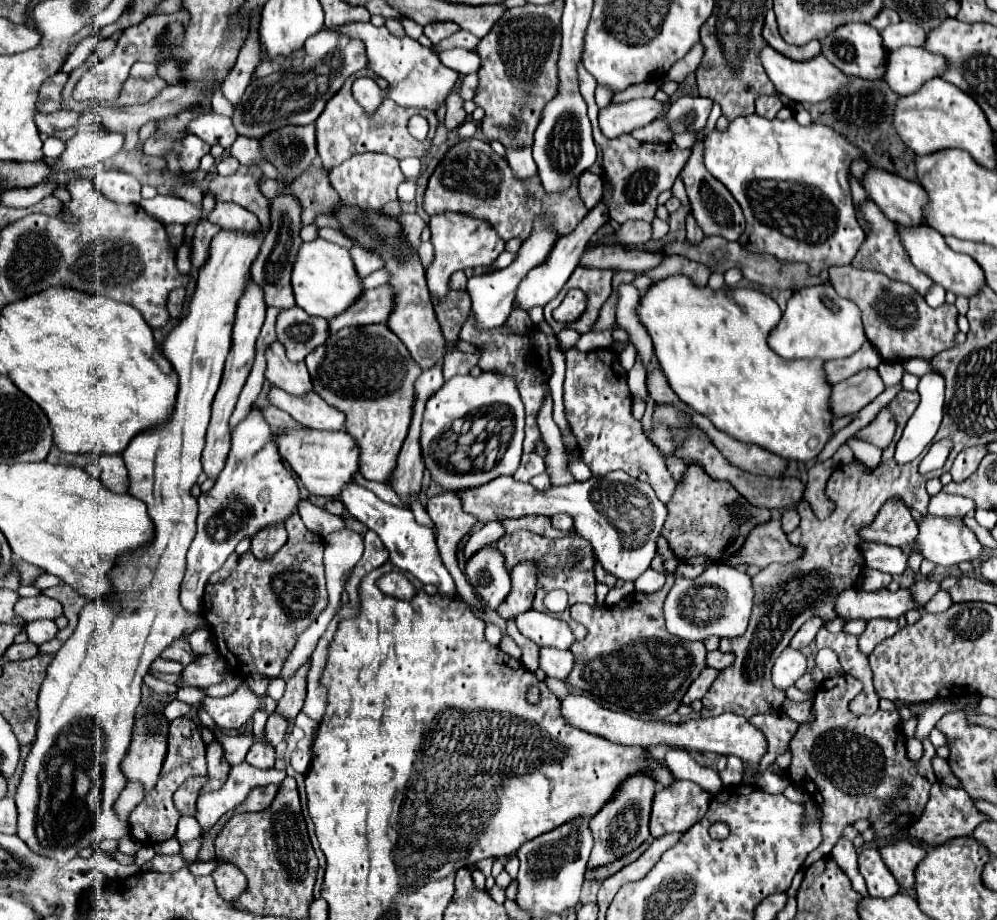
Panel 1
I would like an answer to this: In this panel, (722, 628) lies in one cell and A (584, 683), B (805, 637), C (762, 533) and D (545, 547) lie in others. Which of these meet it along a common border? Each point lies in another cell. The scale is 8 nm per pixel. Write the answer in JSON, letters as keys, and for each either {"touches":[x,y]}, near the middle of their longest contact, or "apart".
{"A":{"touches":[665,620]},"B":"apart","C":{"touches":[733,566]},"D":"apart"}

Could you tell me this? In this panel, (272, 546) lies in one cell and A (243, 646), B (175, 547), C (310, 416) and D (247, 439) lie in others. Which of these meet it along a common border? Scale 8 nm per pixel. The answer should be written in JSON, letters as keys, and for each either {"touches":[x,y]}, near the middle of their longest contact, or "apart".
{"A":{"touches":[276,553]},"B":"apart","C":"apart","D":{"touches":[267,528]}}

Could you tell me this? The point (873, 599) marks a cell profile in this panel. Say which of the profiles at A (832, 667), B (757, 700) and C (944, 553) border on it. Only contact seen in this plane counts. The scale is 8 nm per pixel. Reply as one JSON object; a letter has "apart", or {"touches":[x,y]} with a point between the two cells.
{"A":"apart","B":{"touches":[837,596]},"C":"apart"}

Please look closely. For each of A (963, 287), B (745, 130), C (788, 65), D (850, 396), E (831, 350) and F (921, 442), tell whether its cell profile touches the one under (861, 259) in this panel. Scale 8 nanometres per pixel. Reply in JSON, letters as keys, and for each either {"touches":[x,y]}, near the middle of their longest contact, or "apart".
{"A":{"touches":[910,257]},"B":{"touches":[859,248]},"C":"apart","D":"apart","E":"apart","F":"apart"}

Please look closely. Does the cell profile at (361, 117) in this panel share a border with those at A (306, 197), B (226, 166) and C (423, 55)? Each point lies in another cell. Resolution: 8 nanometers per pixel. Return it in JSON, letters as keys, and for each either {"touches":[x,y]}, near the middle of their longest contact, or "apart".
{"A":{"touches":[323,166]},"B":"apart","C":{"touches":[409,107]}}

